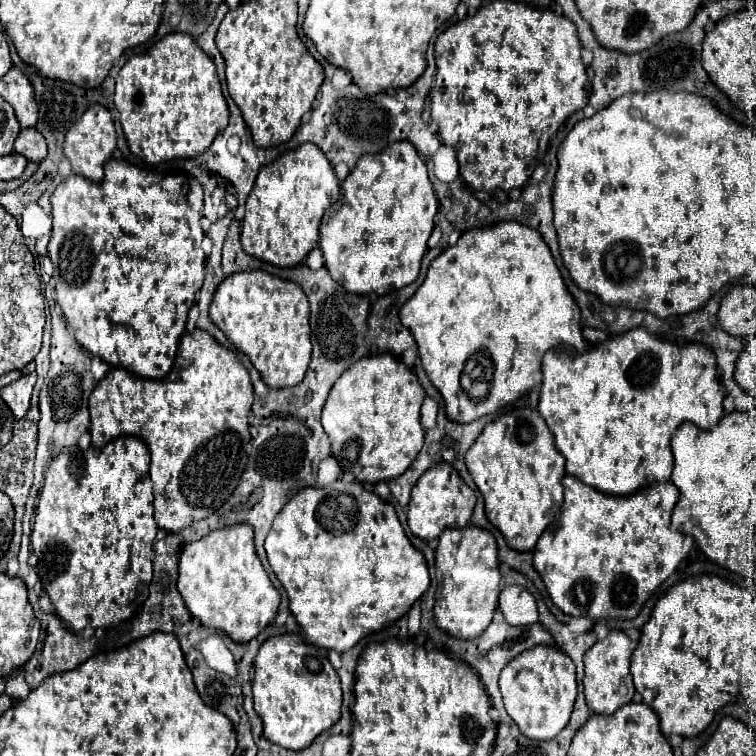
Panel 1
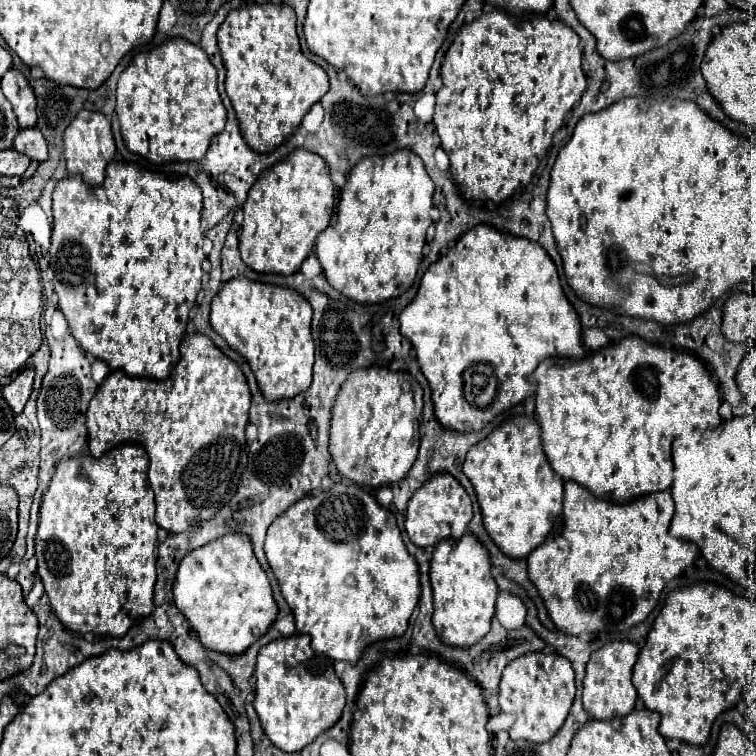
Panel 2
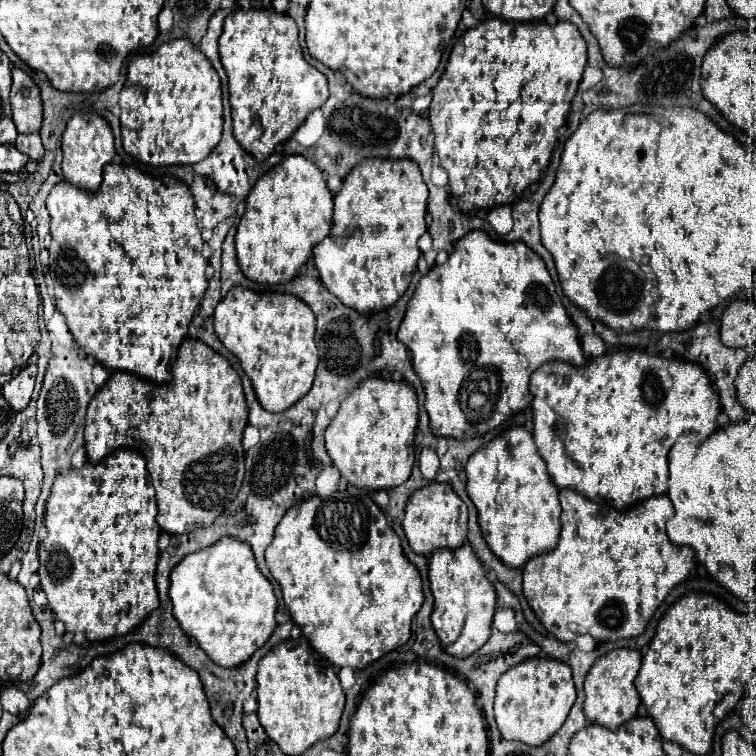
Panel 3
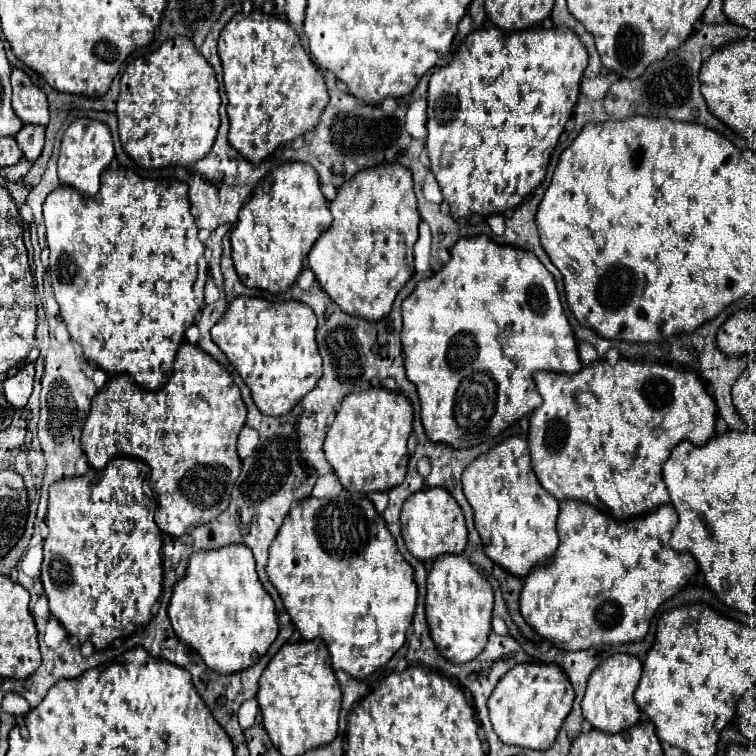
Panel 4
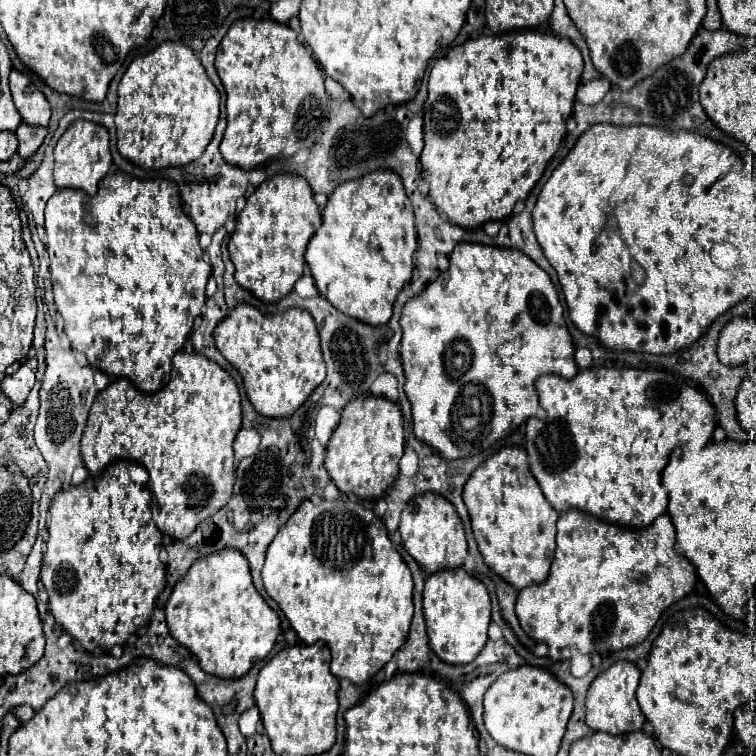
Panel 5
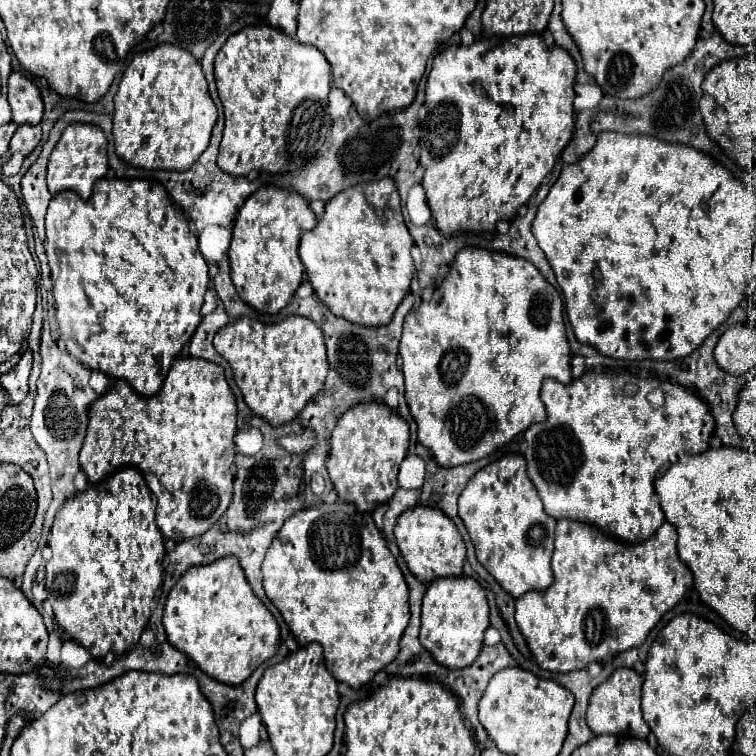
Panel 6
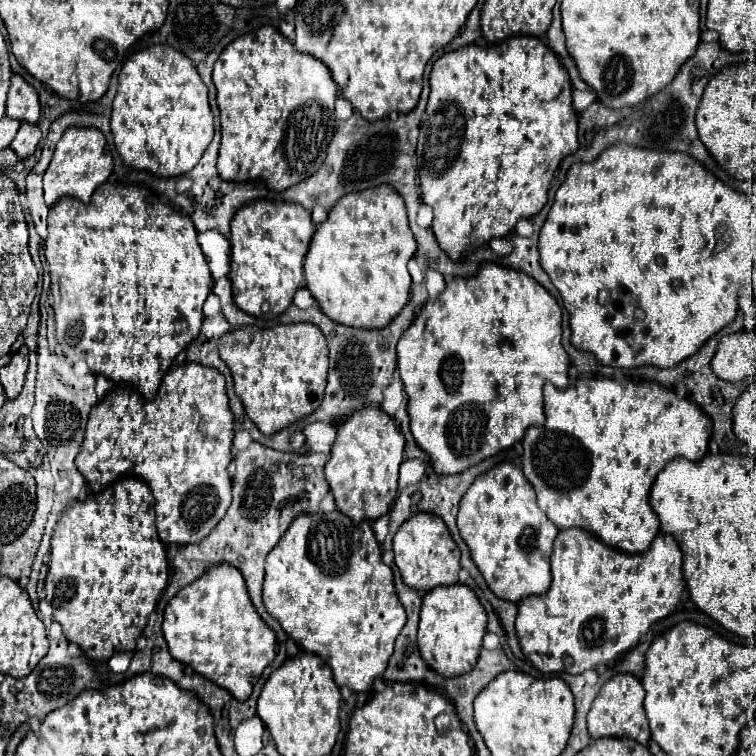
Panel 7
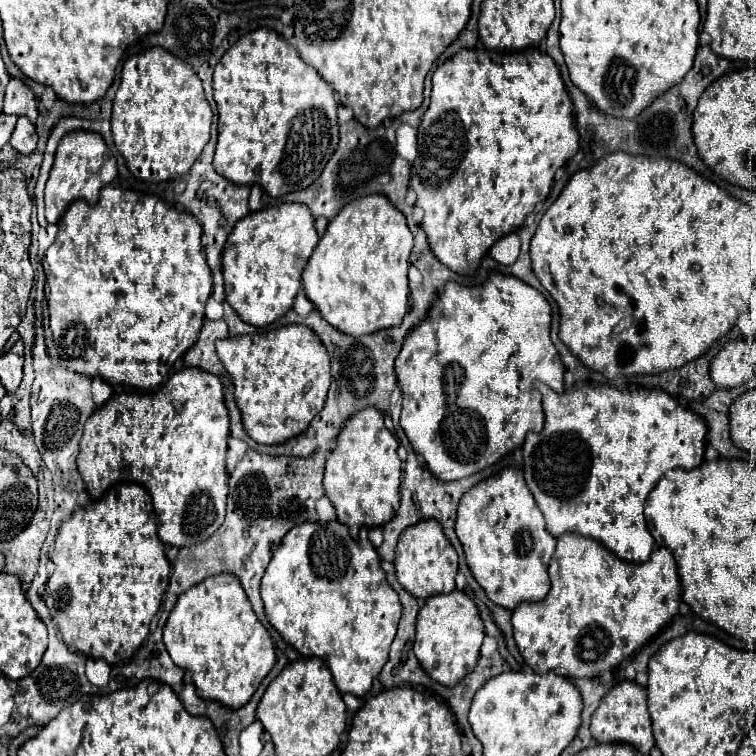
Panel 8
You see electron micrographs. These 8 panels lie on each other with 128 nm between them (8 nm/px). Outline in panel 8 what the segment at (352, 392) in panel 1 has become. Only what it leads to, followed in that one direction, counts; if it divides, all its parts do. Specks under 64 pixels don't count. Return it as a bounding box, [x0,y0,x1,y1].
[324,408,402,538]

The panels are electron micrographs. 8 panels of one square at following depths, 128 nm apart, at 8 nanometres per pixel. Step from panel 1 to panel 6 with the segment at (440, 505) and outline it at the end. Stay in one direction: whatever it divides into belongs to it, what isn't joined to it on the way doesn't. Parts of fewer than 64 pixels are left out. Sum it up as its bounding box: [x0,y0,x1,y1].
[394,506,466,584]

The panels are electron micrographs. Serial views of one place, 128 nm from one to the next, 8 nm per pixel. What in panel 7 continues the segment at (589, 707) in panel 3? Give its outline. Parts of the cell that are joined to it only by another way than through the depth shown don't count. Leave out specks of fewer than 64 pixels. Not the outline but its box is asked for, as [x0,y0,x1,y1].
[588,674,650,746]

